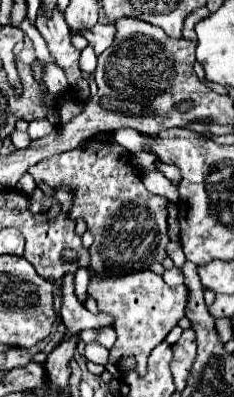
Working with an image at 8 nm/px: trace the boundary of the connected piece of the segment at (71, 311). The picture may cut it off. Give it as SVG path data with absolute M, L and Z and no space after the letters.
M68 273L63 280L63 307L61 307L61 319L67 327L67 335L79 333L83 329L91 327L103 327L113 323L113 315L105 313L91 313L87 311L81 301L75 297L74 275Z

